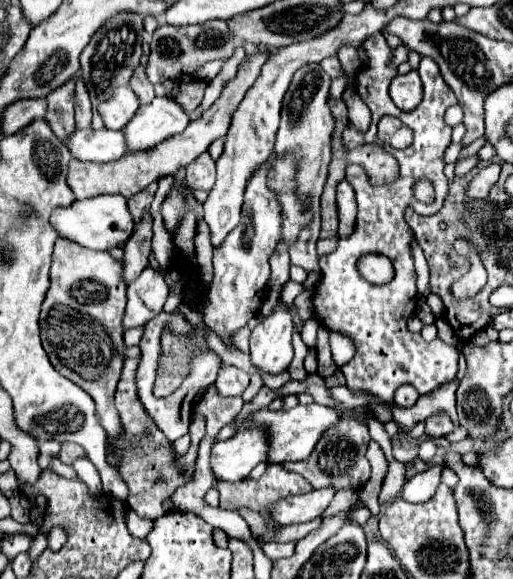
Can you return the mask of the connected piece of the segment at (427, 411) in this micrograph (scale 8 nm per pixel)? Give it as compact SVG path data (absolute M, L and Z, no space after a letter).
M454 378L450 383L436 387L428 395L422 395L416 401L416 405L410 407L410 409L402 409L398 405L392 405L390 407L392 419L396 423L412 427L412 425L424 421L426 417L430 417L434 413L446 413L452 419L454 425L460 425L458 415L456 415L456 389L458 389L458 381Z

